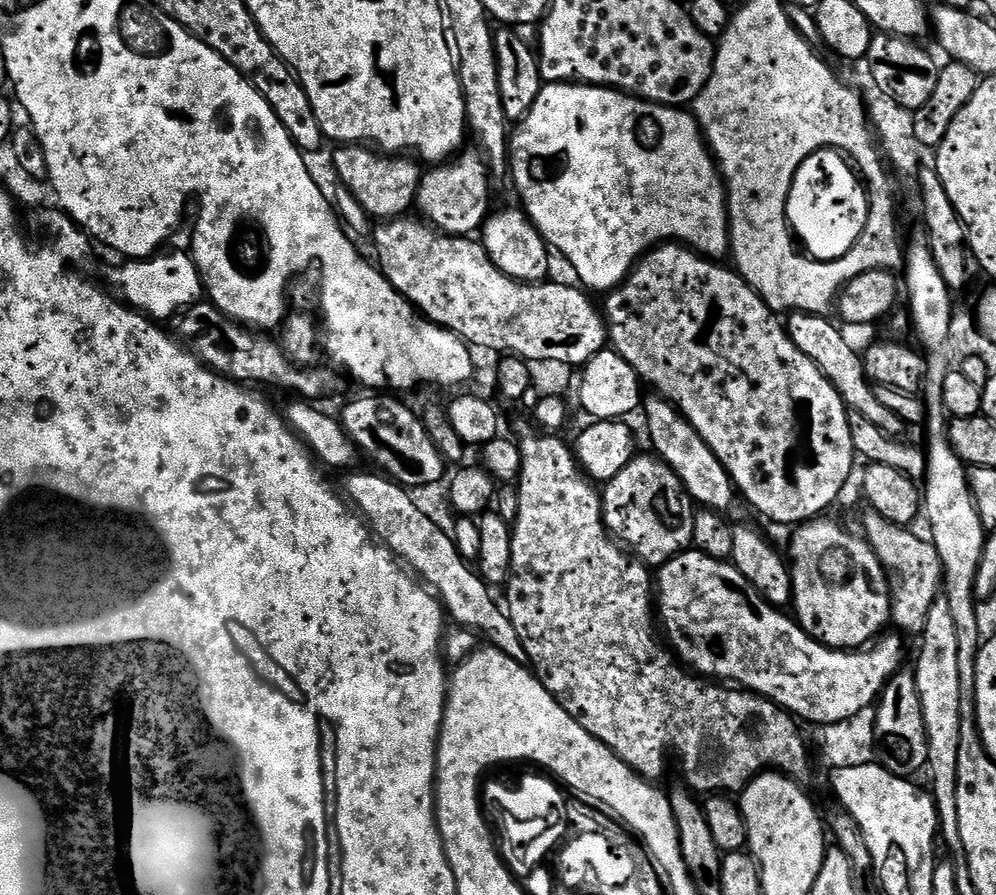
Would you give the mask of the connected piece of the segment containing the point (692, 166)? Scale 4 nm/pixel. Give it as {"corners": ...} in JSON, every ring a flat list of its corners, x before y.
{"corners":[[579,82,547,84,541,87,534,106,530,106,530,114,526,114,526,118,519,121,511,133,510,176,511,172,512,180,516,183,516,192,520,195,522,211,528,215,549,249,556,251,557,248,568,259,569,266,576,271,577,278,581,280,577,281,593,293,608,294,619,288,628,279,628,273,636,267,641,257,665,242,679,242,705,258,729,255,728,194,724,181,720,178,720,170,716,167,716,161,700,131,700,125,696,123,696,117,691,111,670,108,662,104,650,104,627,92,617,92,615,88]]}

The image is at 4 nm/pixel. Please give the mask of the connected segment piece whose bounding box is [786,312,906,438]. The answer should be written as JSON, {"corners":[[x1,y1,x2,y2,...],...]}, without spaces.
{"corners":[[793,312,787,317,786,333,792,340,794,346,799,352,804,354,818,368,827,380,838,390,838,394,844,399,845,405,852,412,860,412,870,422,874,422,874,426,878,426,889,436,899,437,900,431,905,431,905,424,898,418,894,418,894,414,890,410,886,410,886,406,882,406,882,402,876,400,876,394,873,385,870,383,865,370,861,353,855,352,848,345,848,340,828,321,827,315,815,316,809,312]]}

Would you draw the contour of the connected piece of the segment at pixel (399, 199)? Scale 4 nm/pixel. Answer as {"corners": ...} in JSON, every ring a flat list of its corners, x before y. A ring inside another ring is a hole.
{"corners":[[359,143,340,146,335,150,337,152,333,154,332,160,336,163,336,176,340,179,339,183,348,188,362,210,373,221,399,220,407,217,413,211,416,191,422,175,419,163,416,165,404,160,408,158,389,158,387,155,381,154,371,147,361,146]]}

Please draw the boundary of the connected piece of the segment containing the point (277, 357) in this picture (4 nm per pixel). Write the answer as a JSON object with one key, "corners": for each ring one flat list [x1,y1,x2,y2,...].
{"corners":[[197,302,190,308,184,309,179,317,181,341,189,345,196,344,195,351,199,359,216,375,225,377,233,382,253,380,256,384,281,384,284,388,293,388,301,392,303,399,326,396,338,388,338,380,331,369,321,368,297,370,287,360,281,345,274,339,267,340,267,335,257,334,247,327,241,326,235,320,230,320,210,302]]}

